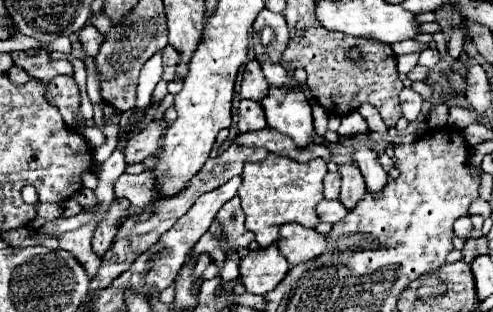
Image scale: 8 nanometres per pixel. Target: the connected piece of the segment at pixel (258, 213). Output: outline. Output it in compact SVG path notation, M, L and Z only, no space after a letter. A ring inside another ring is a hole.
M270 153L260 163L244 163L244 181L238 189L238 197L242 199L242 209L246 215L246 229L254 231L260 247L274 243L284 223L300 223L304 227L316 227L320 223L316 205L322 201L322 179L326 173L326 161L322 159L298 163L294 159Z

